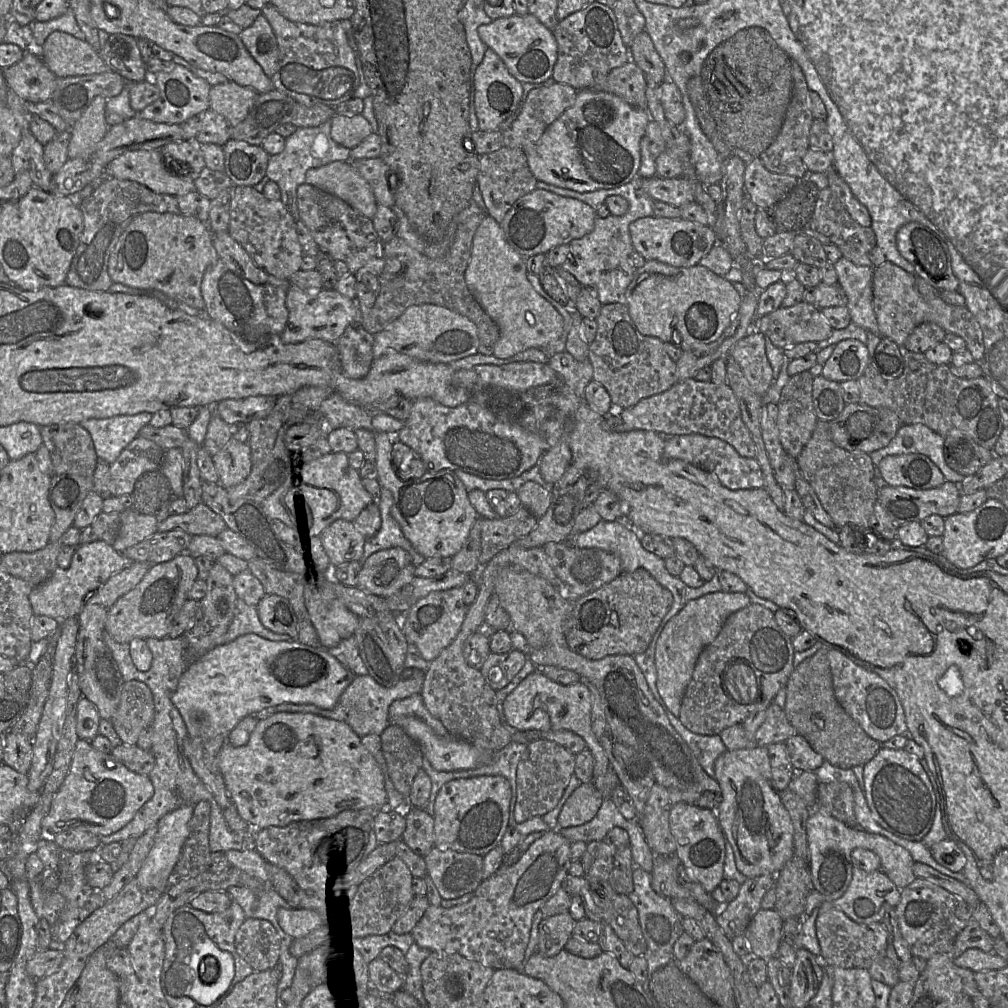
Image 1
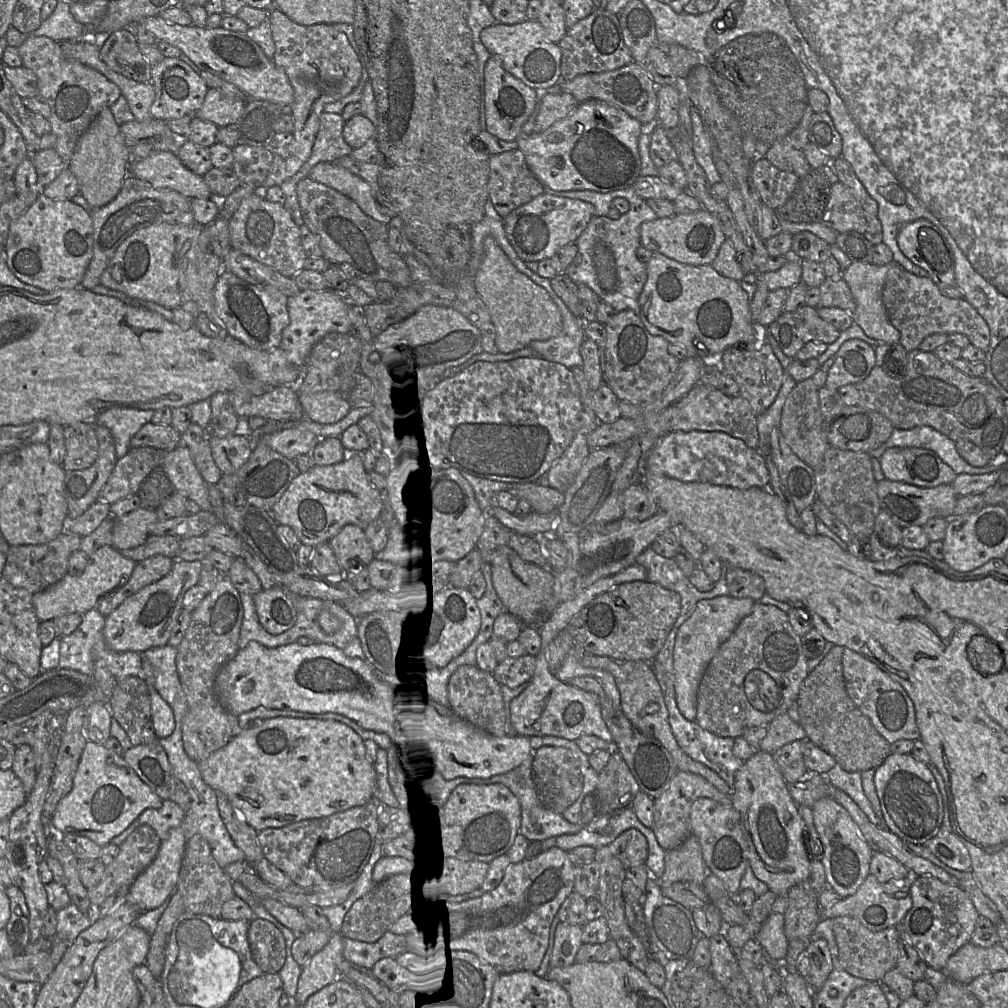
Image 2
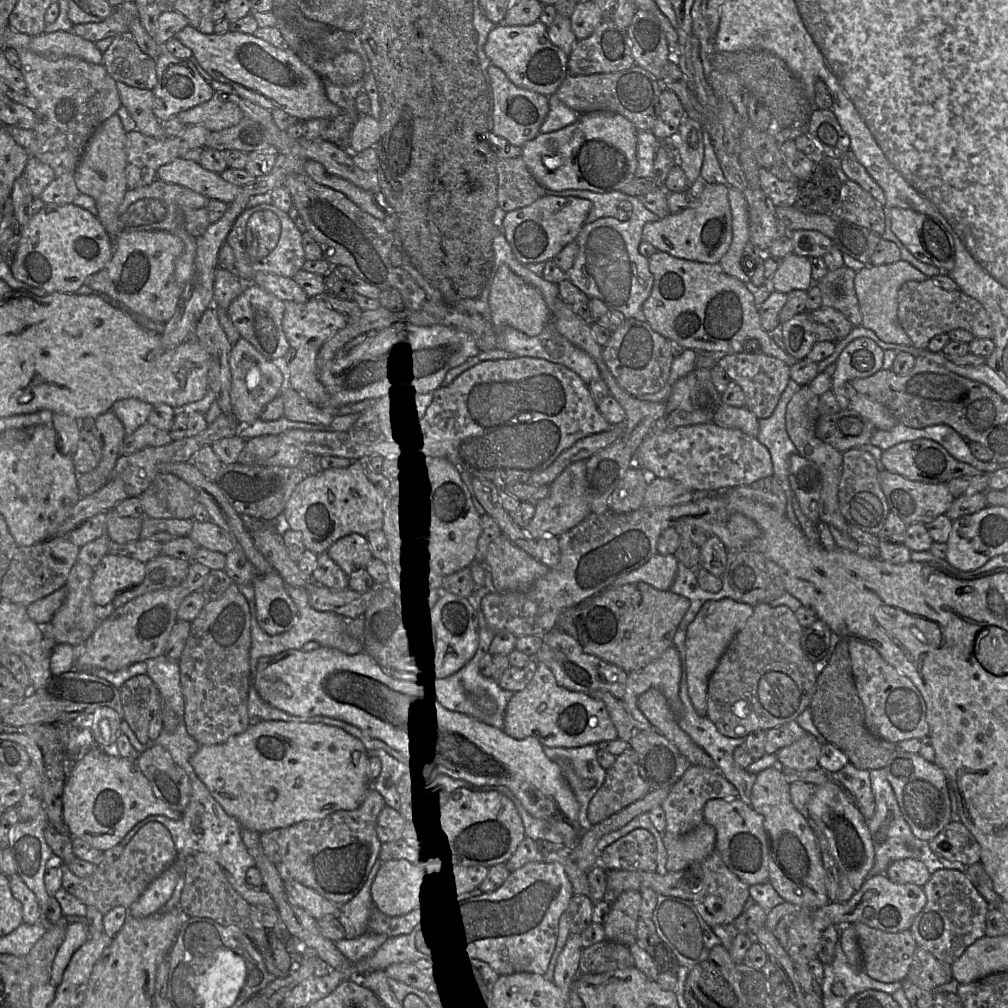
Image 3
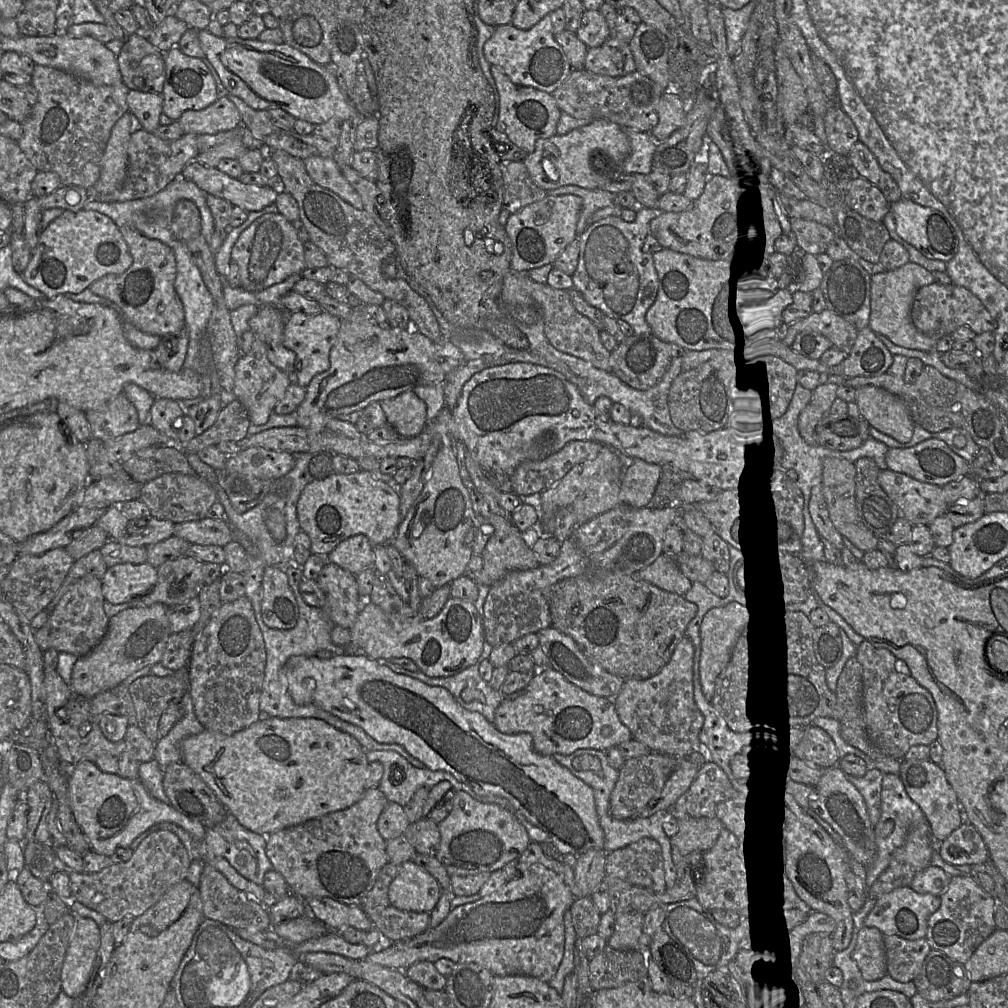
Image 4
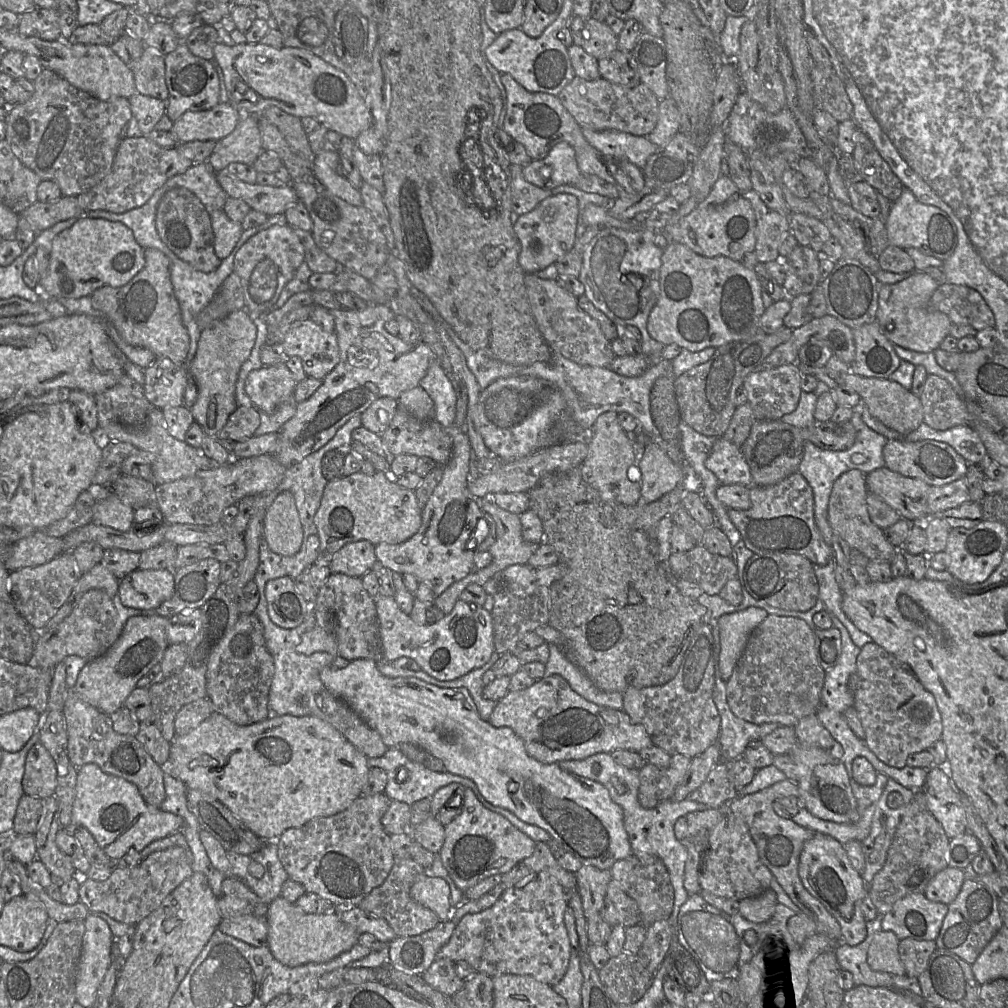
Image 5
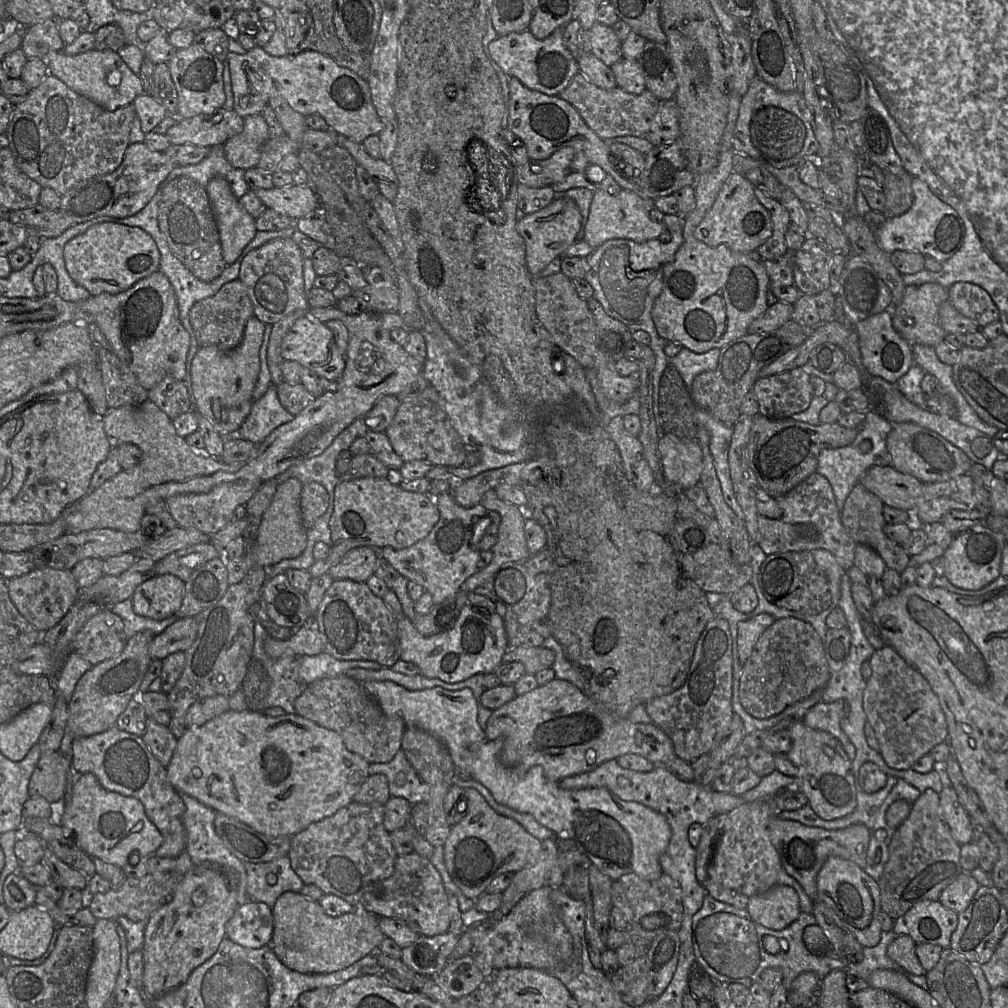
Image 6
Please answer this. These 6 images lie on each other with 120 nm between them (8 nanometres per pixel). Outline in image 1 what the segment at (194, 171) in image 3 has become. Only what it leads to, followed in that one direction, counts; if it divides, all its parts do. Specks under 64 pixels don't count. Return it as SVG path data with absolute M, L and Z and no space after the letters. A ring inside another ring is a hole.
M159 149L127 151L107 164L104 175L106 178L135 181L158 194L181 196L195 191L194 181L191 178L174 174L166 168Z

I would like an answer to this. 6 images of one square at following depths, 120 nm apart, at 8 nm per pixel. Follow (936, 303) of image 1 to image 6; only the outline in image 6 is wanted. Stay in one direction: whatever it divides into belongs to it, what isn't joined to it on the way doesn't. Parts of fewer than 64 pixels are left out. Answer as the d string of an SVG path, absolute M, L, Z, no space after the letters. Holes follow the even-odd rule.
M957 282L948 288L948 300L962 315L984 327L999 321L997 305L986 290L970 282Z

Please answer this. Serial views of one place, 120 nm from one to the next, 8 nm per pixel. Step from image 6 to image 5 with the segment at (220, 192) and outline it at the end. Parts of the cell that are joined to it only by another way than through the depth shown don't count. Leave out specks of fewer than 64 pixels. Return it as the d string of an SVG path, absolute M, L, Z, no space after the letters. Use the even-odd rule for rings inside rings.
M223 209L215 210L210 215L215 236L215 253L220 260L223 260L231 254L244 229L241 223L229 219Z

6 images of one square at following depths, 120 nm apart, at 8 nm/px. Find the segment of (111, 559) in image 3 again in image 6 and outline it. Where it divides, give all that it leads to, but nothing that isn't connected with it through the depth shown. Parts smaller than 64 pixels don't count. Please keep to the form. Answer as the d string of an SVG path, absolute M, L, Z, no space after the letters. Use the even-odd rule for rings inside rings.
M172 574L154 575L135 589L131 600L133 611L143 617L163 620L181 607L185 582Z

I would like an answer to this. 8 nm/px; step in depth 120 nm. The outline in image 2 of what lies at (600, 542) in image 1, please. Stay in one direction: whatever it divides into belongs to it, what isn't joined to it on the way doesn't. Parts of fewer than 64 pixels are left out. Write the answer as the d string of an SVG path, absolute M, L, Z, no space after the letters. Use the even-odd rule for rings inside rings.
M651 547L639 555L636 564L646 568L647 582L658 583L663 588L680 595L681 612L671 629L674 634L677 634L680 626L692 615L700 600L730 595L726 581L729 566L725 563L722 564L720 579L715 583L714 588L708 592L699 591L685 576L674 558L663 557L655 553Z

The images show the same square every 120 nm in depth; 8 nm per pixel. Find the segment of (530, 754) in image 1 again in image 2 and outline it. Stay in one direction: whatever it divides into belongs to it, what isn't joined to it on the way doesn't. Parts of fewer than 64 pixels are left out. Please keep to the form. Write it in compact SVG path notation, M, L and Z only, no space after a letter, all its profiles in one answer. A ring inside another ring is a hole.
M542 746L533 752L532 778L540 802L553 812L562 814L576 801L583 788L583 775L579 762L565 747Z

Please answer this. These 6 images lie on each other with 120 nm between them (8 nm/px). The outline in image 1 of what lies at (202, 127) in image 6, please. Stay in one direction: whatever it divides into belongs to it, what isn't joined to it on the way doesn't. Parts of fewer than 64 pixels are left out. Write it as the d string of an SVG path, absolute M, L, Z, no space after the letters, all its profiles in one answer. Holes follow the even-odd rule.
M233 81L210 86L209 109L224 117L229 126L240 123L247 115L258 93Z

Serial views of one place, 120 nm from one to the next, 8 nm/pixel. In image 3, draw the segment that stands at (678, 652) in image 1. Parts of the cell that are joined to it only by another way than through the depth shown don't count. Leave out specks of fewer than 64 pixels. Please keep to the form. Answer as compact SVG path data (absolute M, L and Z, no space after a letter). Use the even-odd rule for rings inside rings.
M730 598L706 601L695 619L689 624L685 640L684 671L688 695L699 715L707 709L707 690L711 674L737 632L742 629L754 612L750 604L740 603Z

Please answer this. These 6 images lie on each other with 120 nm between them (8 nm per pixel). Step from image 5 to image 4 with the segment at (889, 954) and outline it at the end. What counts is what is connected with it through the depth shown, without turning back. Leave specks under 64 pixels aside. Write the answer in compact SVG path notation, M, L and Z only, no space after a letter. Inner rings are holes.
M864 926L857 931L852 958L867 981L875 981L887 975L883 937L883 933L874 927Z

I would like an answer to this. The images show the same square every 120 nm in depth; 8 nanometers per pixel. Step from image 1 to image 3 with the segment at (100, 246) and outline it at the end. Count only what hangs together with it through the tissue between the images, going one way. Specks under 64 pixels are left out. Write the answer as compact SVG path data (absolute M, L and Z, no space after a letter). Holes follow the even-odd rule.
M155 180L147 186L128 189L116 212L117 235L138 231L173 232L183 227L193 237L202 235L210 225L207 212L209 199L189 188Z

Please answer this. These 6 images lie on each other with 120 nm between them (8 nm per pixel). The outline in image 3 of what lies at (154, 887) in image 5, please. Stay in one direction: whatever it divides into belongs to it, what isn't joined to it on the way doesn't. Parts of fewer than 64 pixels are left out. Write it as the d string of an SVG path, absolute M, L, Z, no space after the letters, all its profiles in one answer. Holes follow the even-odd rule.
M159 822L144 824L130 839L121 856L112 864L101 864L86 878L77 877L66 864L59 864L62 887L87 907L106 914L115 907L128 909L177 858L175 843L168 829Z

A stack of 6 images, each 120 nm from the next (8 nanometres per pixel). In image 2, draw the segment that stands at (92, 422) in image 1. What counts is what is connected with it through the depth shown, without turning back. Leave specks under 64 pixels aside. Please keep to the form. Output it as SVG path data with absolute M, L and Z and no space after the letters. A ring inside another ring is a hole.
M114 407L94 418L94 423L108 428L115 443L116 456L123 457L130 449L130 441L140 428L151 422L154 410Z

